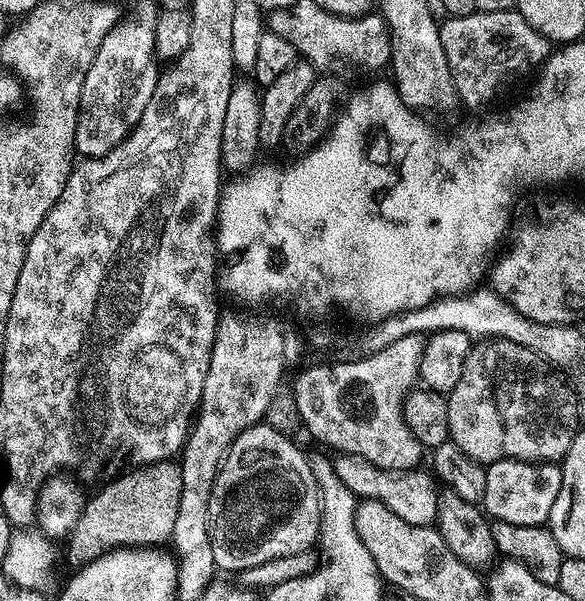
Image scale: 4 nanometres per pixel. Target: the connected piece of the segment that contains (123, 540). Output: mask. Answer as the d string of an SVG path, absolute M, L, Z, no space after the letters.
M167 459L154 464L133 466L130 469L130 472L115 477L110 484L103 485L93 497L90 495L86 499L85 508L67 537L69 556L74 560L74 565L89 564L101 556L102 552L109 552L118 546L161 546L172 537L175 514L179 514L179 494L183 488L180 463Z

